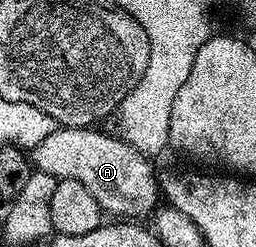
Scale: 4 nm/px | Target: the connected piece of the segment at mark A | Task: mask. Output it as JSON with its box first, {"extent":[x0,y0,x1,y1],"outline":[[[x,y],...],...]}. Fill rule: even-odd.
{"extent":[29,128,161,216],"outline":[[[52,128],[49,136],[45,136],[45,140],[38,142],[30,151],[29,158],[38,173],[48,174],[56,180],[72,178],[77,180],[77,184],[85,184],[93,200],[97,200],[100,211],[107,213],[108,210],[115,214],[111,216],[150,215],[161,198],[161,182],[157,174],[155,178],[152,159],[125,144],[114,133],[102,134],[99,128]]]}

